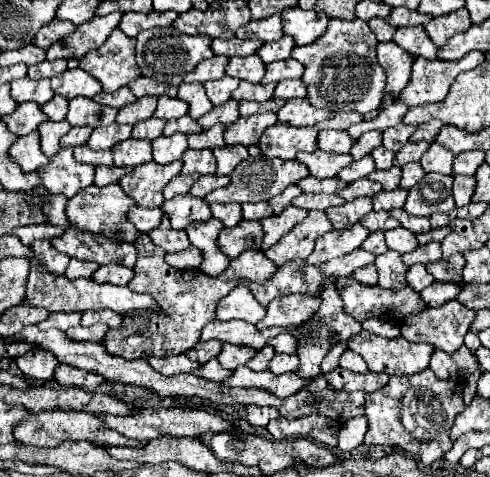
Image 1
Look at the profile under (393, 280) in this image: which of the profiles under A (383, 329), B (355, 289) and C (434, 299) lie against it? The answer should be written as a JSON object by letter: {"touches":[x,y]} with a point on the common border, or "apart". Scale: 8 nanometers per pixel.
{"A":"apart","B":{"touches":[390,288]},"C":"apart"}

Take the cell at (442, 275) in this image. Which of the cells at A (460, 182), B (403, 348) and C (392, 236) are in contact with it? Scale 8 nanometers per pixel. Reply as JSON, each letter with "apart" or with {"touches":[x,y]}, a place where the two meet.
{"A":"apart","B":"apart","C":"apart"}

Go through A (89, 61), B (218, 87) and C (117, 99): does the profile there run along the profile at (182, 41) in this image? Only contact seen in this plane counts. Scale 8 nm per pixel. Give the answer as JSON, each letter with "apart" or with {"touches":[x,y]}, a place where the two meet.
{"A":{"touches":[135,57]},"B":"apart","C":"apart"}

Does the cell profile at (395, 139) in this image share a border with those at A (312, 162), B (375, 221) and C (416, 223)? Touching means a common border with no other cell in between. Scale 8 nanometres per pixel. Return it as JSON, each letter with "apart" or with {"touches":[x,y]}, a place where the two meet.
{"A":"apart","B":"apart","C":"apart"}

